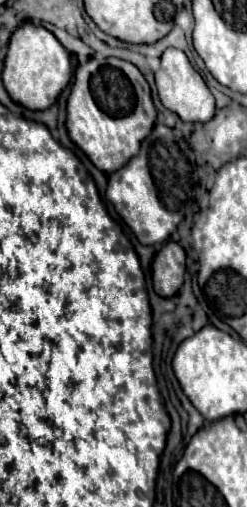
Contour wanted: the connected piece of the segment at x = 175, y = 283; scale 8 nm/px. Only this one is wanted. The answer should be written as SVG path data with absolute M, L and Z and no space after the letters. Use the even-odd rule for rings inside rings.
M167 242L153 260L153 290L171 298L179 292L185 274L185 250L177 242Z

